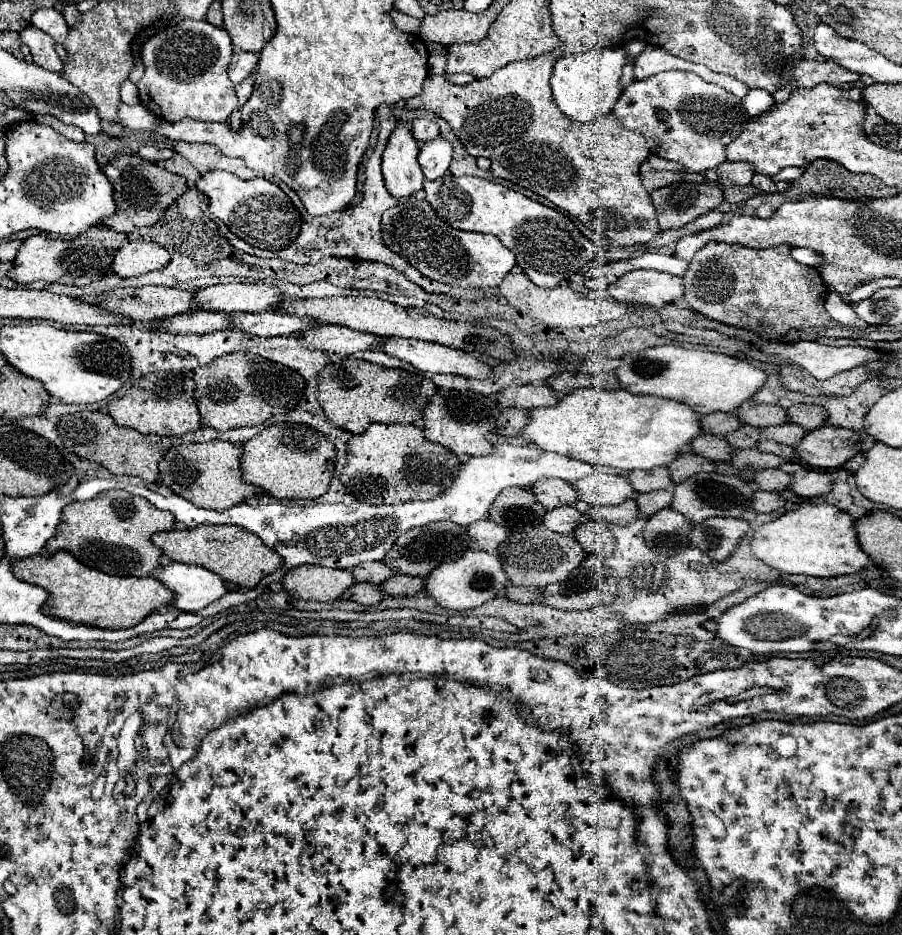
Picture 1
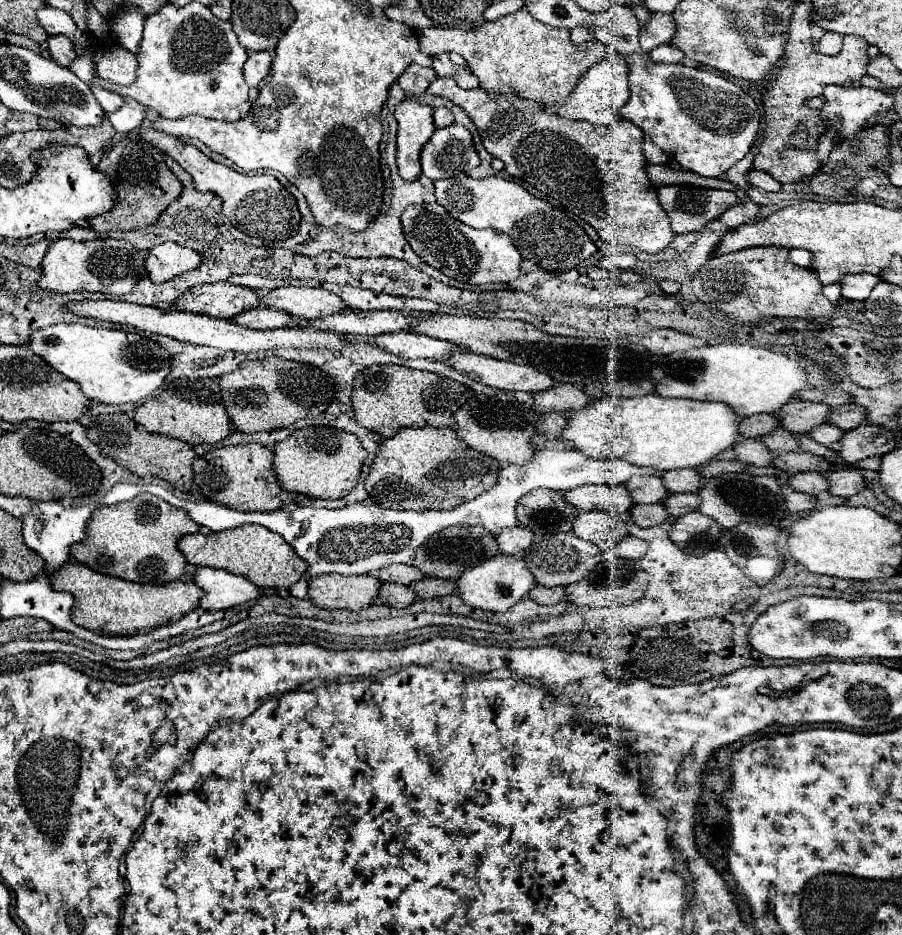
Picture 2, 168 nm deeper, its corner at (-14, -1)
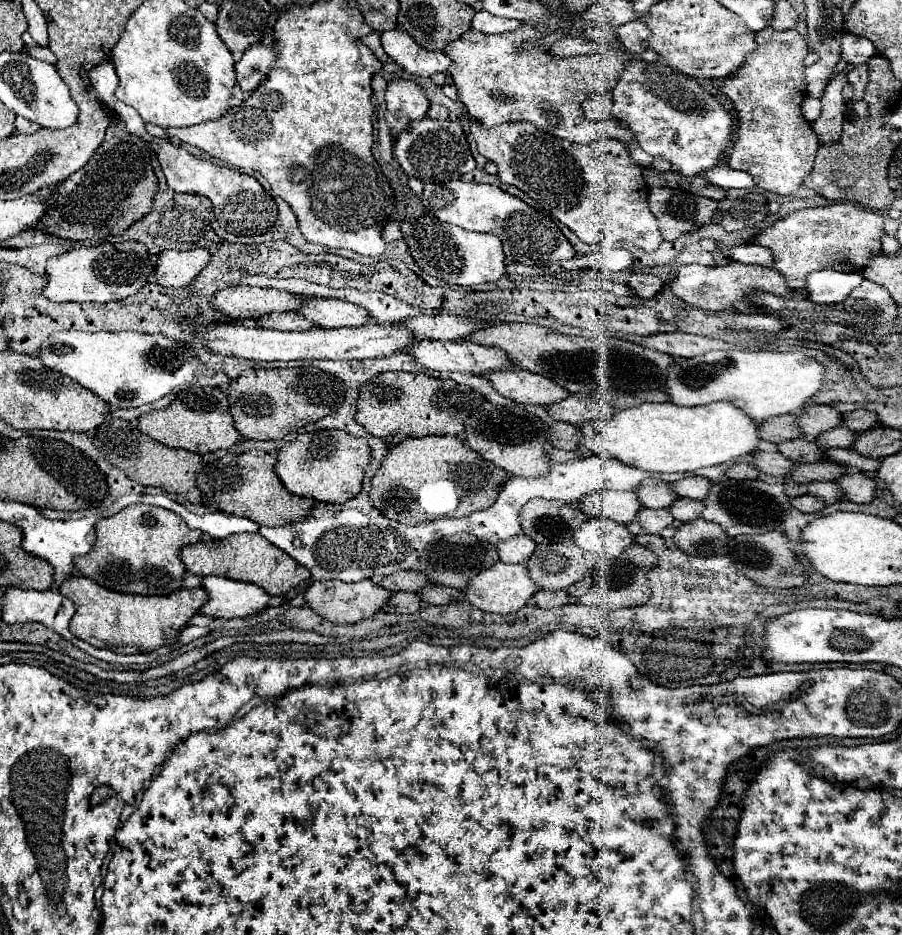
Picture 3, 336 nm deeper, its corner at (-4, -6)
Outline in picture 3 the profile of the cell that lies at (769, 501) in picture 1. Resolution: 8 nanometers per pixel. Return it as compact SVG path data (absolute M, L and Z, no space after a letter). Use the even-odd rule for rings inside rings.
M800 495L800 497L792 499L792 507L802 513L818 513L824 507L824 501L820 501L818 497L812 497L812 495Z

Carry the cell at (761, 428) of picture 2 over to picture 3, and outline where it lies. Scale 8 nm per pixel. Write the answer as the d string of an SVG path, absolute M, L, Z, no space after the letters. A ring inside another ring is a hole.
M780 415L780 417L770 417L760 425L760 437L770 443L782 443L788 439L800 437L798 425L796 425L794 415Z

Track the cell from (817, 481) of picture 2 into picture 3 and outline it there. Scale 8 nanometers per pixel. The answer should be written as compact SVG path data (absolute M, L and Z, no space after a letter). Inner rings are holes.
M812 481L806 485L806 493L812 493L814 497L822 499L824 503L836 503L842 499L842 493L838 489L838 485L834 483L818 483L818 481Z

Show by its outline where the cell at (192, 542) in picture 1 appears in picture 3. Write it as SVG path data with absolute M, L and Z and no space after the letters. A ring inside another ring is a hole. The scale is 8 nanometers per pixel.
M238 533L228 535L222 541L198 541L194 545L186 545L180 551L180 559L186 571L196 573L198 577L206 575L220 575L234 581L246 581L262 587L268 595L286 595L290 589L300 585L302 581L310 579L310 571L298 565L288 553L272 545L268 539L252 533Z

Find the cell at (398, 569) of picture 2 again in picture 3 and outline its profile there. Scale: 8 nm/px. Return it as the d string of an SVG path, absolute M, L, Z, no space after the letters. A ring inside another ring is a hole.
M398 571L394 575L382 577L382 587L388 591L420 591L428 585L428 579L420 571Z

